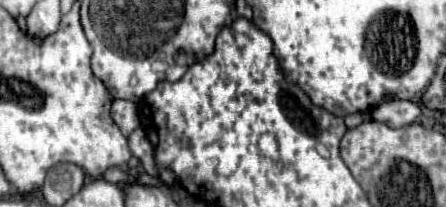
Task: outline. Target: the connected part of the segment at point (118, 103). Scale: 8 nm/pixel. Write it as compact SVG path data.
M114 100L112 118L124 136L130 136L140 126L140 108L130 100Z

